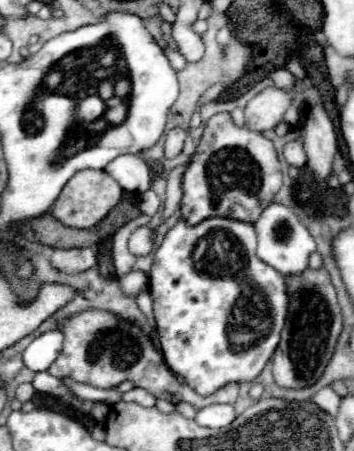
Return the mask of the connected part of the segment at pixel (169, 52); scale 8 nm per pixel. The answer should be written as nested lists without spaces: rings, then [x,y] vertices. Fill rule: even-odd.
[[[169,47],[169,49],[165,49],[165,55],[169,57],[169,61],[171,61],[171,65],[173,65],[173,69],[177,69],[177,71],[181,71],[185,65],[187,65],[187,61],[185,61],[185,57],[175,49],[175,47]]]

